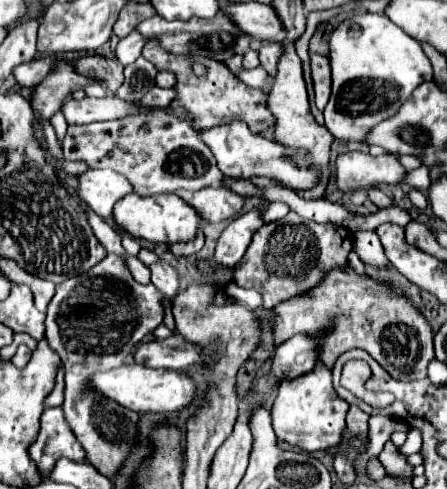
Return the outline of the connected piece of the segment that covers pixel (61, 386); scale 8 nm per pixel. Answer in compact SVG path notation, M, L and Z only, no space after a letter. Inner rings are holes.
M58 367L58 375L56 375L55 387L50 395L48 395L48 397L44 400L45 407L57 407L63 404L65 389L64 374L64 369L62 369L62 367Z

